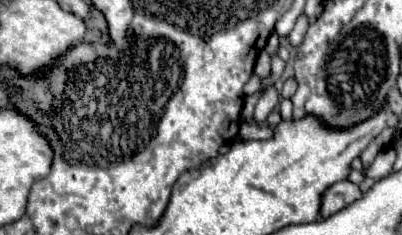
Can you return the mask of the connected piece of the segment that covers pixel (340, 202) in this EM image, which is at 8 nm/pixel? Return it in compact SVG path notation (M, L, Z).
M343 180L333 184L325 194L323 194L323 204L321 204L321 218L333 216L335 212L347 208L349 204L353 204L355 200L359 200L359 196L363 196L363 192L359 190L357 184Z

